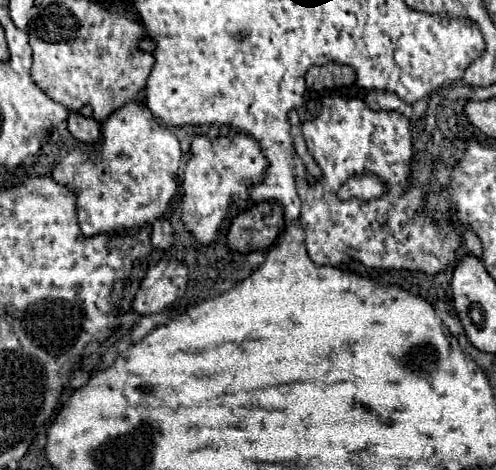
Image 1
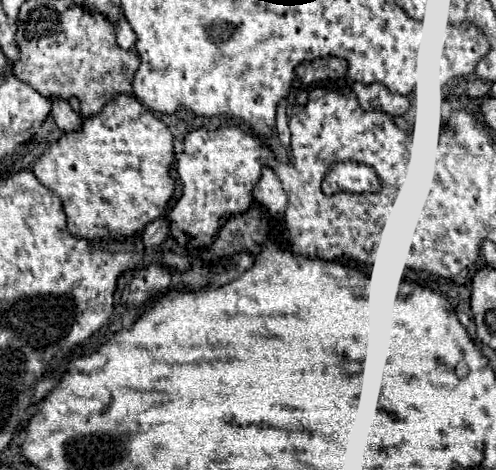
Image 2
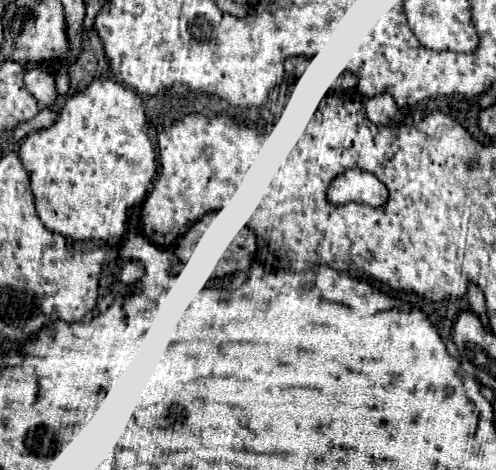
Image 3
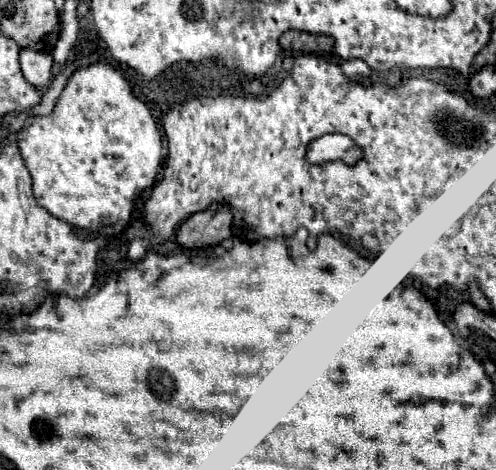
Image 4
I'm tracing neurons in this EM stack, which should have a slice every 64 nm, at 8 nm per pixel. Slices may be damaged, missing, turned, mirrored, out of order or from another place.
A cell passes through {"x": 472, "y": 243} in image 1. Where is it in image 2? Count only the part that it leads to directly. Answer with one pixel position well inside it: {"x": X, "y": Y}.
{"x": 492, "y": 255}

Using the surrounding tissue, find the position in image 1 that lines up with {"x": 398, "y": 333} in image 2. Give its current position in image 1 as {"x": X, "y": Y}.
{"x": 388, "y": 335}

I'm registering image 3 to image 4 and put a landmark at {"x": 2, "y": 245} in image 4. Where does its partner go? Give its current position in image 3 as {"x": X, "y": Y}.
{"x": 3, "y": 262}

